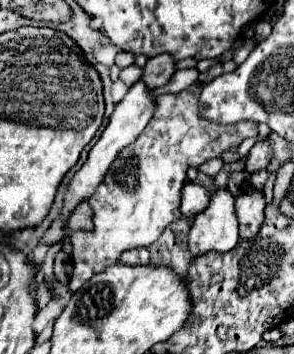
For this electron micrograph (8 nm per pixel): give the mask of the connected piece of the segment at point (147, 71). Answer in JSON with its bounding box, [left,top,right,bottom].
[141,55,175,89]

